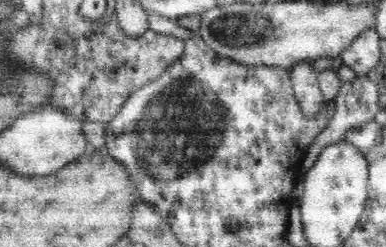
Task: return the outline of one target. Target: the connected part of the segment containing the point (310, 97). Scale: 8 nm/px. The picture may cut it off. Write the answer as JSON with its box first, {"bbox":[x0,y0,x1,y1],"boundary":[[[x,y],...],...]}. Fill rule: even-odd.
{"bbox":[288,63,327,118],"boundary":[[[304,63],[288,70],[294,95],[306,118],[316,118],[322,109],[322,103],[327,102],[319,88],[318,73],[313,70],[313,66]]]}

